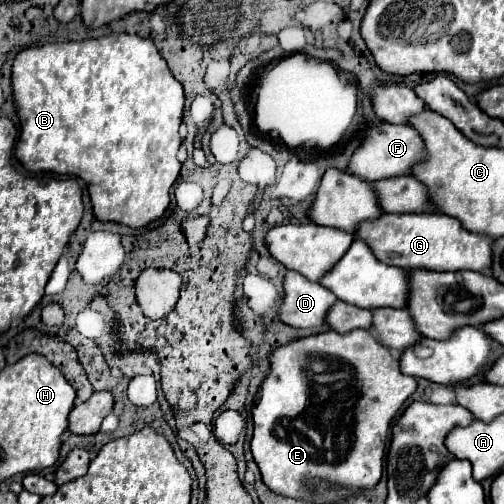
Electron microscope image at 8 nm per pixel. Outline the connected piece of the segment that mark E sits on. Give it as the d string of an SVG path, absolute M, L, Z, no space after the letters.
M328 330L322 334L298 338L278 346L270 354L270 372L262 380L252 402L252 456L262 472L264 484L290 498L310 498L312 482L328 480L348 490L364 490L378 484L382 476L382 458L390 434L390 420L406 398L416 390L416 380L400 372L400 362L388 348L376 342L368 330L340 334Z

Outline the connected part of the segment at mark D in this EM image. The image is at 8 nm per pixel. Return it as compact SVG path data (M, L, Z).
M284 272L284 300L278 318L292 328L316 328L324 324L326 310L336 296L318 282L306 280L302 274Z

